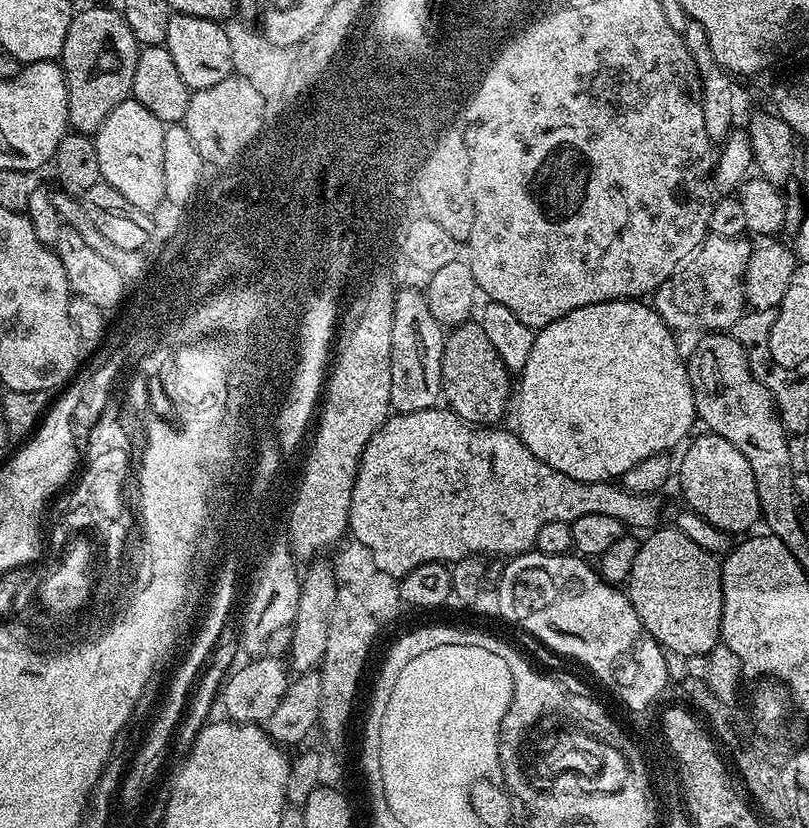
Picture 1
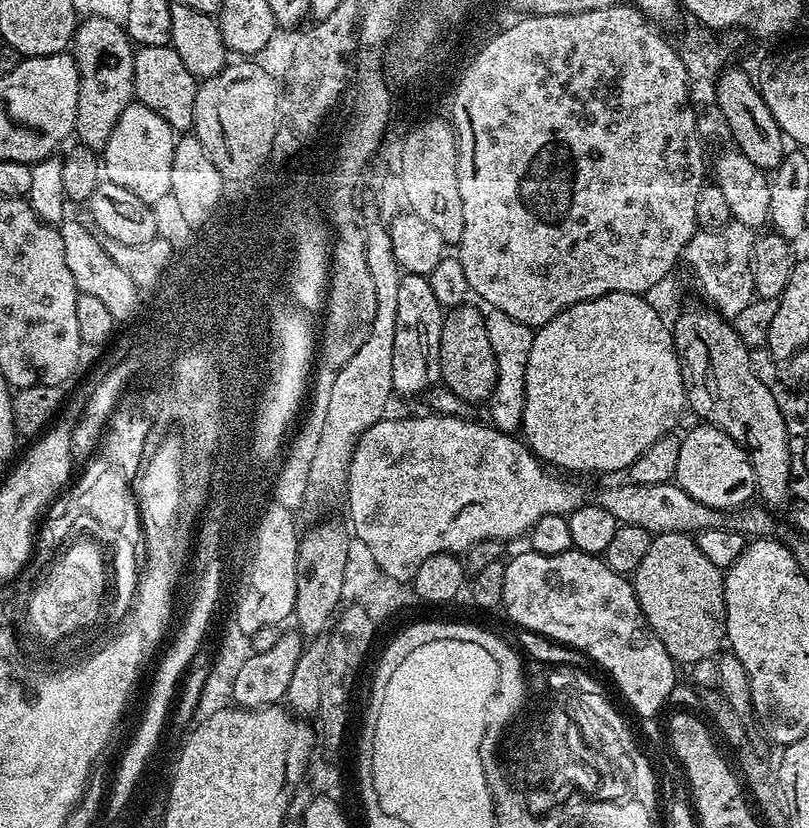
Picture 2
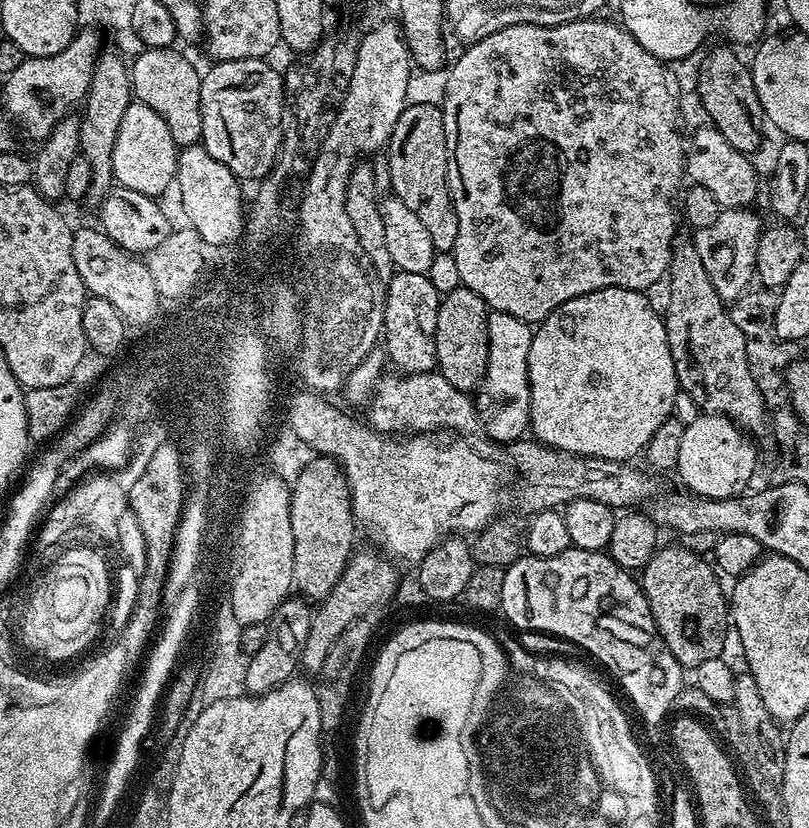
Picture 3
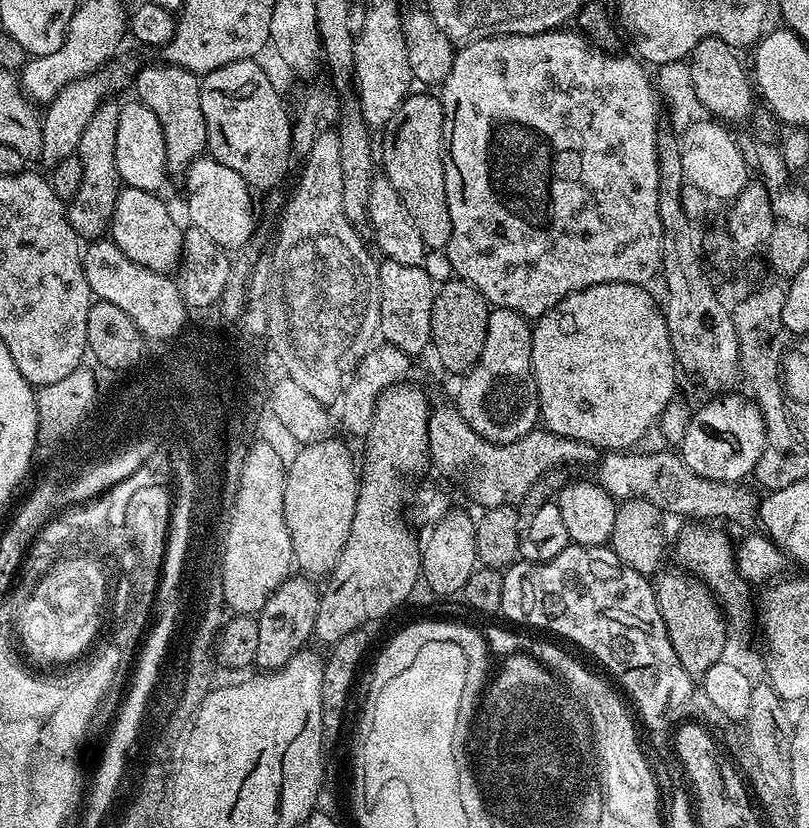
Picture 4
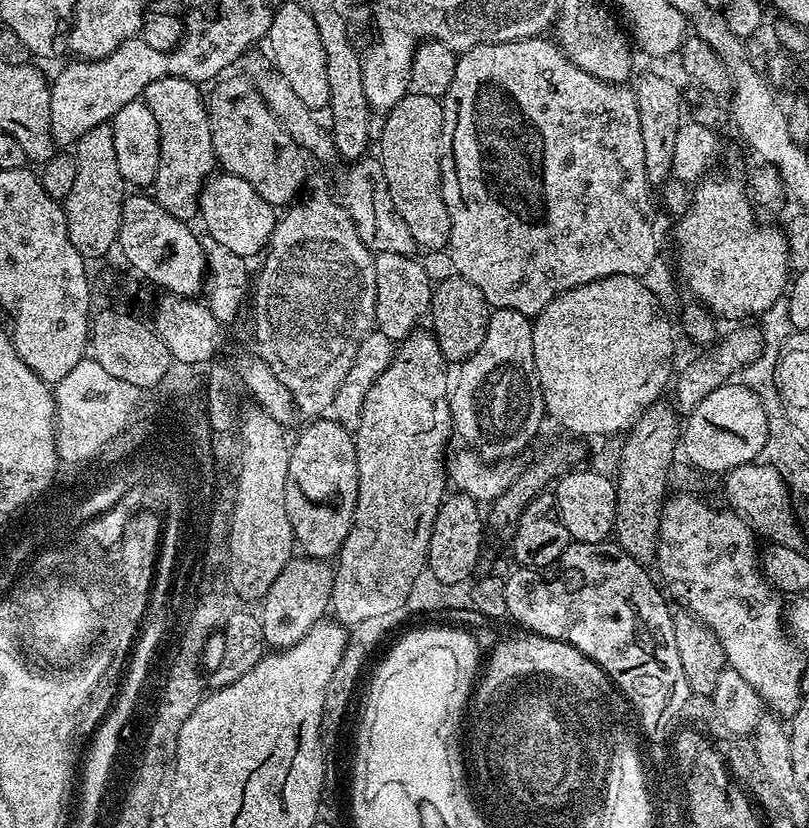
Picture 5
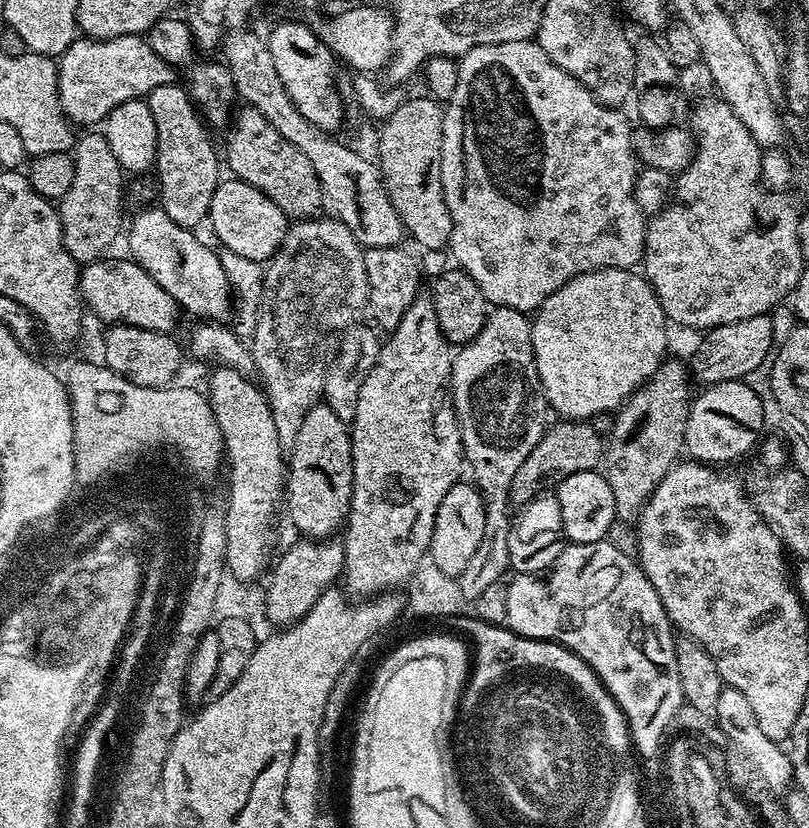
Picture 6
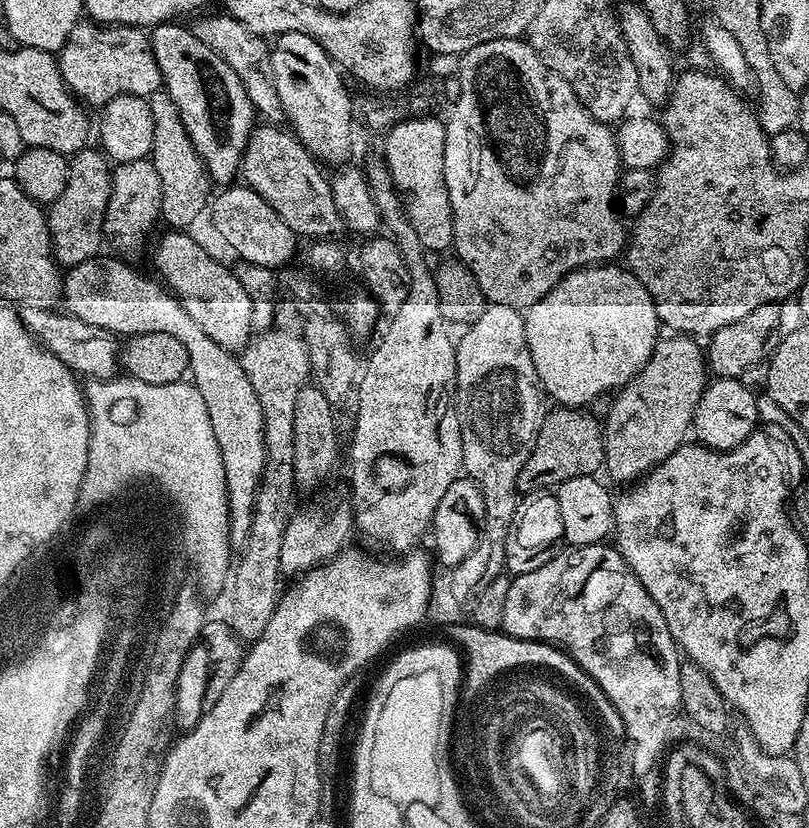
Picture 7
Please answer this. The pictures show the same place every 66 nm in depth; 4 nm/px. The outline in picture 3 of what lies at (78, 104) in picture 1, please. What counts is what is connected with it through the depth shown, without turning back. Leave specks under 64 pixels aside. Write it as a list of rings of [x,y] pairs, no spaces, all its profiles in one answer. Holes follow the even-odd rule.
[[[101,51],[96,58],[94,74],[88,87],[88,95],[82,101],[84,113],[79,113],[80,122],[80,155],[90,162],[90,190],[87,203],[98,206],[105,196],[112,191],[114,181],[114,142],[118,139],[118,126],[122,126],[122,118],[126,115],[126,106],[134,103],[132,94],[132,78],[129,65],[116,52]]]

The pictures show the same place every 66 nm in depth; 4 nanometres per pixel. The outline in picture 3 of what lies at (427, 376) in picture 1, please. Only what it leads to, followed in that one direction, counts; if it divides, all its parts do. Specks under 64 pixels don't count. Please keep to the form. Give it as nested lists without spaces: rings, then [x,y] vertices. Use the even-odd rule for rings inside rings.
[[[397,271],[387,281],[384,294],[384,330],[382,344],[389,361],[397,364],[401,373],[430,372],[436,368],[434,330],[438,326],[438,306],[441,293],[434,290],[426,274]]]

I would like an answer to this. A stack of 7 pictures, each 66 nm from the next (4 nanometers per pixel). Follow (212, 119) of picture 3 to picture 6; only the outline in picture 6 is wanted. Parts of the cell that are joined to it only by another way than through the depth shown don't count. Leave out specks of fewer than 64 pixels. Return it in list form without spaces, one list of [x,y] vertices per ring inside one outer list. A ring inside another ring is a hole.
[[[249,106],[241,107],[241,109],[241,112],[239,109],[235,113],[231,121],[232,133],[228,136],[228,145],[222,148],[223,155],[226,157],[227,171],[229,168],[232,171],[229,173],[235,179],[246,182],[262,194],[266,194],[266,198],[270,198],[270,202],[274,202],[274,206],[278,206],[278,210],[282,210],[284,215],[293,221],[315,217],[319,213],[316,211],[321,211],[324,195],[320,189],[318,174],[314,174],[314,166],[310,166],[310,158],[306,158],[306,154],[302,154],[302,150],[298,150],[294,142],[286,142],[286,138],[282,138],[282,134],[278,134],[278,130],[274,130],[274,126],[270,126],[270,122],[266,122],[266,118],[258,114],[258,110]]]

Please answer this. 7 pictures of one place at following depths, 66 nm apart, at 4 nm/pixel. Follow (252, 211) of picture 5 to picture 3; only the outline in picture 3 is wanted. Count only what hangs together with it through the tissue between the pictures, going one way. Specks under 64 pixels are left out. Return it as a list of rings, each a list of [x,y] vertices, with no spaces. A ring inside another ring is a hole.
[[[200,144],[180,148],[176,161],[175,187],[180,187],[180,204],[188,224],[199,239],[216,244],[233,244],[244,232],[246,201],[241,181]]]

